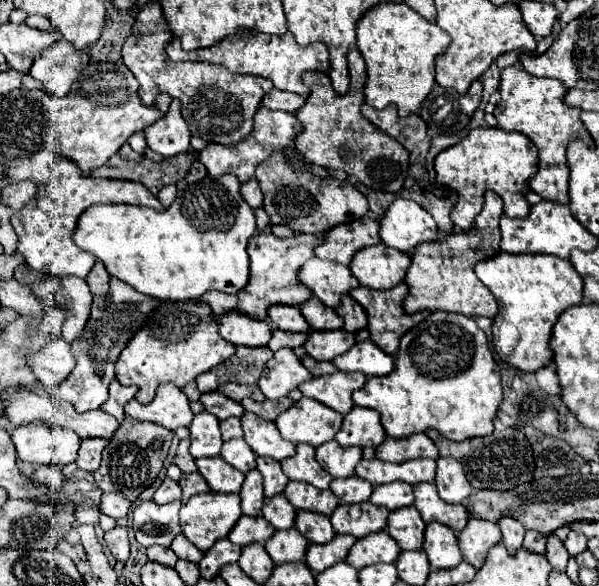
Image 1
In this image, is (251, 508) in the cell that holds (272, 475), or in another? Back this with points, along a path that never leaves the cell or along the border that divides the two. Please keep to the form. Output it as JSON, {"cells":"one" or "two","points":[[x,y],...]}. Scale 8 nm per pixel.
{"cells":"two","points":[[256,469],[262,474],[264,493],[266,499]]}

